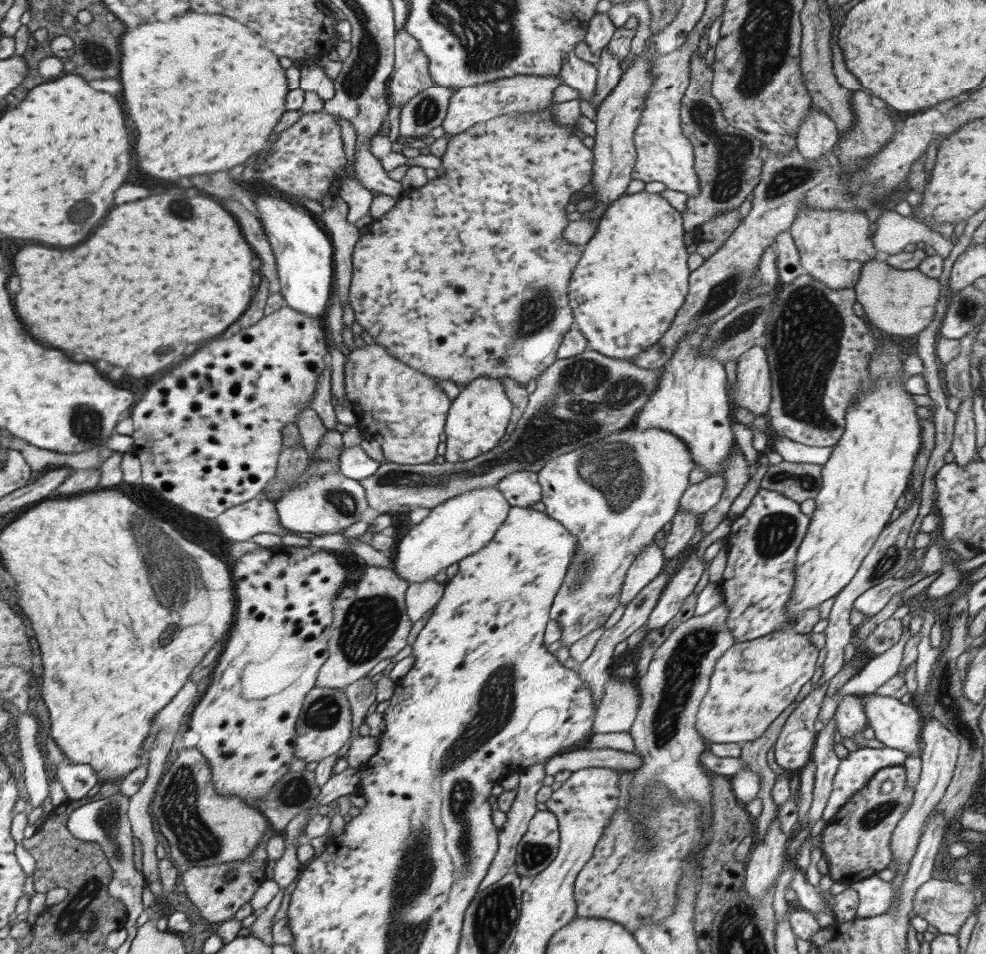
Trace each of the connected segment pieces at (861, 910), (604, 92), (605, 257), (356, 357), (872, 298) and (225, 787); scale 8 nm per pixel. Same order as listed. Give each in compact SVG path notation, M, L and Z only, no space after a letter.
M878 874L869 876L851 884L859 897L859 905L856 911L858 919L870 918L884 914L894 898L894 888L891 882L886 882Z
M607 46L603 48L597 65L597 85L590 103L598 109L602 101L616 88L621 79L624 66L609 52Z
M644 190L636 194L624 194L604 211L592 238L582 246L582 254L573 270L567 294L575 327L584 334L591 351L631 363L636 356L640 356L640 352L659 342L689 291L691 270L687 258L691 248L684 245L684 234L682 213L660 193Z
M376 340L365 343L362 348L356 345L352 352L345 351L345 355L346 397L358 408L356 426L363 440L378 442L388 463L416 465L434 462L451 405L451 400L440 390L438 380L396 360Z
M866 261L855 284L855 297L862 304L865 319L881 333L895 336L916 336L928 326L936 314L940 294L938 279L916 269L896 269L888 264Z
M271 546L263 549L254 549L243 554L242 558L234 564L231 581L236 592L238 600L236 605L235 619L232 633L228 636L228 642L222 649L222 652L216 659L216 667L212 673L212 683L205 691L203 699L198 702L192 713L188 728L197 732L199 741L197 749L208 759L211 764L212 780L216 790L221 795L236 795L240 797L246 804L256 808L260 799L263 799L272 785L277 783L287 772L288 767L296 759L294 756L293 742L296 738L295 726L299 719L299 712L303 707L304 699L316 687L318 673L328 660L329 650L327 642L329 639L330 628L333 622L333 602L339 598L338 593L346 584L346 576L348 576L347 566L340 561L340 558L334 555L334 552L313 549L311 547L294 547L294 546Z

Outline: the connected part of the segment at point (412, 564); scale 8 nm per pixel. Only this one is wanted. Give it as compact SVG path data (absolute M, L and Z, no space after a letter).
M498 486L473 489L450 500L445 500L421 523L412 529L394 546L392 557L393 569L409 583L433 580L439 572L446 571L451 564L484 548L496 534L510 510L510 503L504 499Z

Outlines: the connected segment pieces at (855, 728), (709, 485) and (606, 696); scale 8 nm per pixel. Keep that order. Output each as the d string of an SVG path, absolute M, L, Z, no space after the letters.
M863 694L846 695L839 700L835 712L835 721L843 738L853 739L856 733L867 728L868 719L863 702L865 702Z
M723 473L708 477L699 484L691 485L679 502L679 510L687 510L694 514L703 515L710 510L718 501L726 488L726 479Z
M611 673L600 702L593 722L593 732L629 732L640 704L636 679L626 680Z

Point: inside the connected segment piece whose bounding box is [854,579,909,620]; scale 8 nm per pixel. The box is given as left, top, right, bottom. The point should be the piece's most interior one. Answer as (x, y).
(871, 602)

